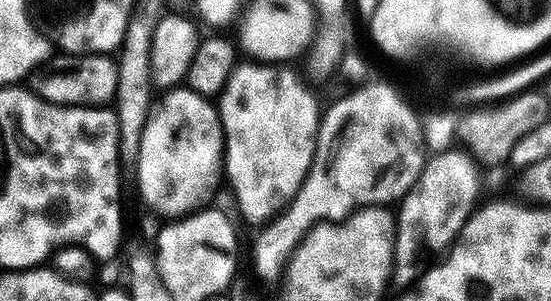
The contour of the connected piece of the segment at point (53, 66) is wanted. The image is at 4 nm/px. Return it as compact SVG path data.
M56 53L44 60L30 76L31 90L48 103L63 107L103 107L116 98L118 69L116 59L107 55Z

